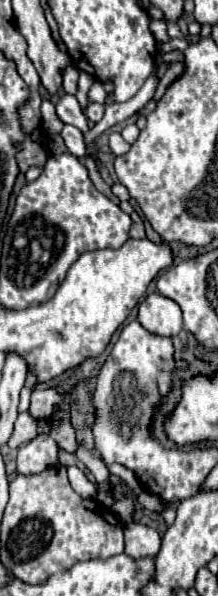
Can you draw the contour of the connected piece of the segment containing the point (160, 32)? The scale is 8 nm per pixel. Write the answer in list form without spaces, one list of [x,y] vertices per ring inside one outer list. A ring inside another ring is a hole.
[[[150,18],[150,30],[158,41],[166,42],[171,39],[167,33],[167,25],[160,20]]]

